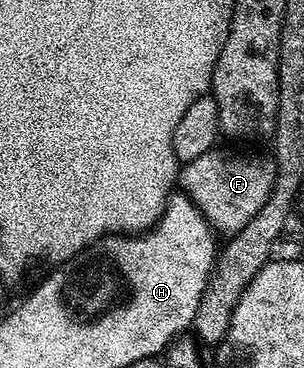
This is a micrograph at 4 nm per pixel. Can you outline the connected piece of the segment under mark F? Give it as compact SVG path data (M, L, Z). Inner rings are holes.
M210 147L206 153L193 156L192 160L179 168L177 182L181 192L190 196L207 217L213 230L221 236L231 237L240 232L254 214L262 209L273 192L276 177L277 161L273 154L244 157Z

